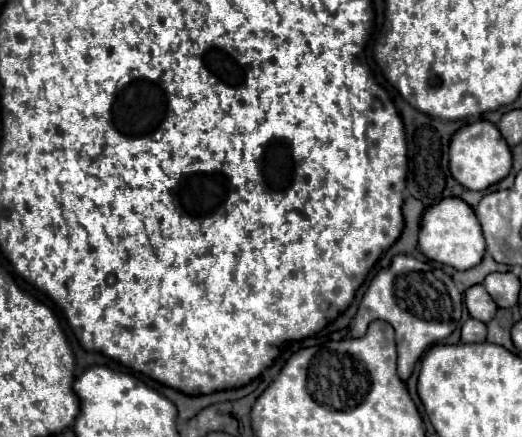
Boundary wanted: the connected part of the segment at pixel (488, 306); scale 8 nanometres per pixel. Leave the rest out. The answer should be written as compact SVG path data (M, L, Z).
M475 284L465 292L465 306L469 314L481 322L489 322L497 312L493 298L487 294L483 284Z

